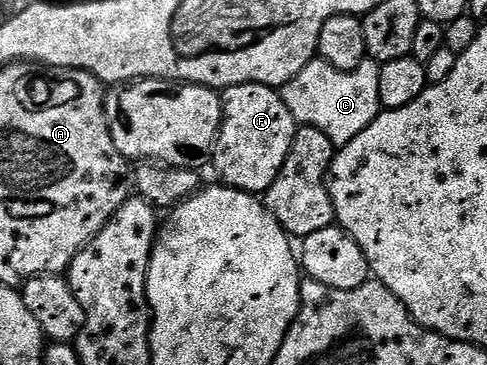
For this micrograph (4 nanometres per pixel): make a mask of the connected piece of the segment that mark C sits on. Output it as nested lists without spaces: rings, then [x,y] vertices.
[[[321,60],[309,62],[292,80],[281,87],[280,93],[295,123],[320,128],[335,148],[347,146],[382,110],[380,104],[380,65],[373,60],[360,64],[360,68],[337,70]]]

